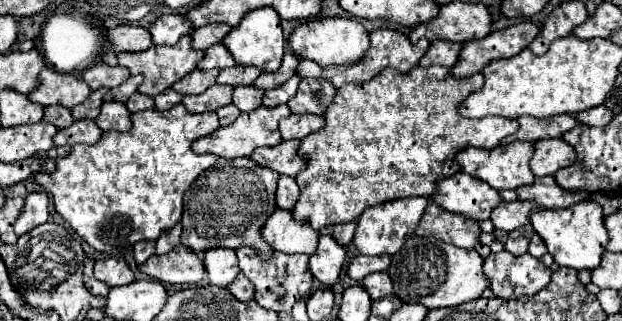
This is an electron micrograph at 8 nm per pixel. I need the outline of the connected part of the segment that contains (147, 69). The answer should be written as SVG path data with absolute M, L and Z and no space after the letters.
M185 35L173 47L157 47L157 45L153 45L147 51L141 51L141 53L119 53L117 59L119 59L119 65L123 65L123 67L127 67L131 71L131 75L141 73L145 77L145 81L139 85L139 93L155 97L159 93L163 93L165 89L169 89L183 75L197 69L197 63L203 59L203 51L195 51L191 47L191 37Z

